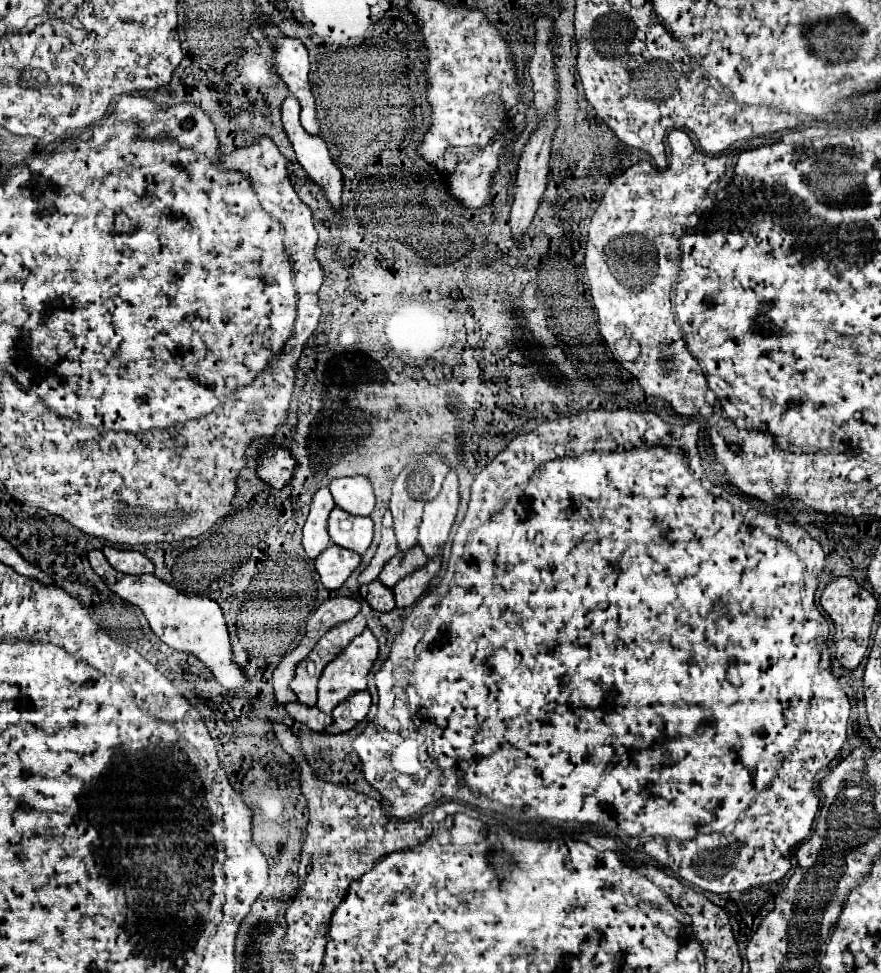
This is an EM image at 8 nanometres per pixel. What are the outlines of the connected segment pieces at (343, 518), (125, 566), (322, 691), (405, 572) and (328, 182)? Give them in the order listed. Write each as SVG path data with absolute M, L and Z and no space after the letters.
M333 508L329 514L329 536L337 546L365 554L373 540L373 522L371 518L351 516L341 508Z
M105 546L103 548L105 558L109 560L109 564L123 572L123 574L151 574L153 572L153 562L143 556L141 552L135 550L117 550L113 546Z
M367 628L367 632L363 632L361 636L357 636L333 662L329 662L323 670L323 676L319 680L319 698L317 698L317 708L331 714L333 708L337 704L341 704L343 700L347 700L347 696L351 696L351 692L363 692L367 690L367 674L371 672L375 660L377 660L379 648L377 648L377 640L371 634L371 630Z
M415 546L411 552L399 552L385 564L385 568L379 574L379 582L385 584L387 588L393 588L399 580L409 576L411 572L417 572L425 564L427 564L427 556L419 546Z
M291 94L285 96L285 100L283 100L283 104L281 104L281 120L283 120L283 128L285 128L285 132L287 132L289 142L293 144L297 162L303 166L303 170L307 172L307 176L321 188L321 192L323 192L323 196L327 198L327 202L331 204L331 208L333 208L335 212L339 212L339 210L341 210L341 194L343 194L343 174L341 174L341 170L337 168L337 164L335 164L335 160L333 160L333 156L331 156L331 152L329 152L325 140L323 140L321 136L309 136L309 134L303 130L303 126L301 126L301 122L299 122L299 112L301 112L301 106L299 106L299 102L295 100L295 96L291 96Z

